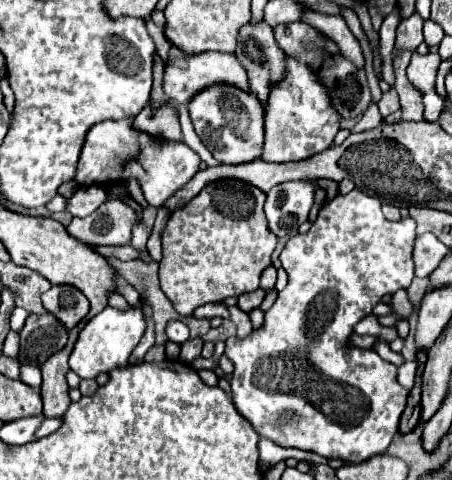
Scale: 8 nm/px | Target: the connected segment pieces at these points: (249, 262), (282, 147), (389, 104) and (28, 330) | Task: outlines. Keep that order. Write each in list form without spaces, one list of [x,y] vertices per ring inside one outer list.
[[[218,180],[206,184],[190,204],[172,212],[162,232],[160,286],[182,316],[190,316],[194,308],[208,302],[222,302],[228,296],[238,298],[258,288],[260,274],[270,266],[270,256],[278,244],[276,234],[268,232],[268,220],[264,220],[264,200],[266,194],[260,188],[252,188],[240,180]]]
[[[286,56],[286,74],[280,82],[272,84],[272,92],[264,104],[264,148],[260,158],[268,162],[296,162],[314,156],[332,146],[334,136],[340,130],[340,120],[342,116],[332,108],[328,88],[324,88],[320,76],[316,76],[308,64],[298,62],[294,56]]]
[[[392,88],[390,92],[386,92],[386,94],[382,94],[382,98],[380,98],[380,102],[378,102],[378,108],[380,108],[380,114],[386,118],[386,116],[390,116],[392,112],[396,112],[398,108],[400,108],[400,104],[398,104],[398,94],[396,94],[396,90]]]
[[[30,314],[22,332],[20,332],[20,354],[18,360],[22,364],[40,366],[52,354],[60,352],[68,342],[68,330],[56,316]]]

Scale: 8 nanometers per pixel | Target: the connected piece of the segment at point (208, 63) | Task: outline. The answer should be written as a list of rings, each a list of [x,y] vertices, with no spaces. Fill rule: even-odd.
[[[172,44],[170,52],[168,52],[168,62],[164,64],[164,80],[162,80],[162,90],[164,90],[166,98],[170,98],[178,104],[186,104],[198,90],[212,86],[216,82],[226,82],[226,84],[234,84],[242,90],[250,90],[246,70],[240,66],[240,62],[236,60],[234,54],[200,52],[200,56],[184,56],[184,52],[180,52],[180,48],[174,48],[174,44]]]

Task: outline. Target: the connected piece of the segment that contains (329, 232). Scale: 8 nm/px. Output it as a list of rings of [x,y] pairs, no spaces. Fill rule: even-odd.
[[[354,188],[350,194],[340,194],[336,196],[332,202],[328,202],[316,222],[310,226],[310,230],[306,234],[296,234],[292,236],[282,254],[280,254],[280,262],[284,266],[284,270],[288,272],[288,284],[286,288],[278,294],[278,300],[274,302],[274,306],[266,312],[264,316],[264,324],[252,332],[250,336],[246,336],[244,340],[240,338],[228,338],[226,340],[226,350],[224,350],[224,356],[228,356],[228,360],[234,364],[234,370],[232,370],[232,378],[230,378],[230,386],[232,386],[232,402],[236,406],[236,410],[254,426],[254,430],[272,440],[274,444],[278,446],[290,446],[290,448],[300,448],[300,450],[308,450],[308,452],[316,452],[320,454],[322,458],[326,460],[344,460],[344,462],[364,462],[368,460],[370,456],[378,456],[378,454],[384,454],[390,446],[390,442],[394,440],[394,436],[398,434],[398,420],[400,420],[400,414],[406,406],[406,398],[408,398],[408,390],[404,390],[396,376],[398,376],[398,368],[386,360],[382,360],[376,352],[370,352],[370,350],[364,350],[361,348],[352,348],[348,346],[350,342],[350,336],[354,332],[354,326],[368,314],[372,314],[374,306],[386,296],[386,294],[394,294],[396,290],[400,288],[408,288],[412,278],[414,278],[414,262],[412,262],[412,246],[414,246],[414,238],[416,238],[416,222],[412,218],[402,218],[400,222],[388,222],[382,214],[382,202],[376,198],[376,196],[368,196],[364,194],[362,190]],[[290,358],[294,360],[308,360],[316,370],[290,370]]]

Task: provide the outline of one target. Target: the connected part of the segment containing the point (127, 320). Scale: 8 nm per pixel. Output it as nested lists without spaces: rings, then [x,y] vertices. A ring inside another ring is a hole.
[[[138,300],[136,306],[126,306],[126,310],[106,306],[98,316],[94,316],[78,336],[74,352],[70,356],[70,368],[80,378],[96,378],[100,372],[112,372],[114,368],[124,368],[132,350],[138,346],[140,338],[146,332],[144,302]]]

